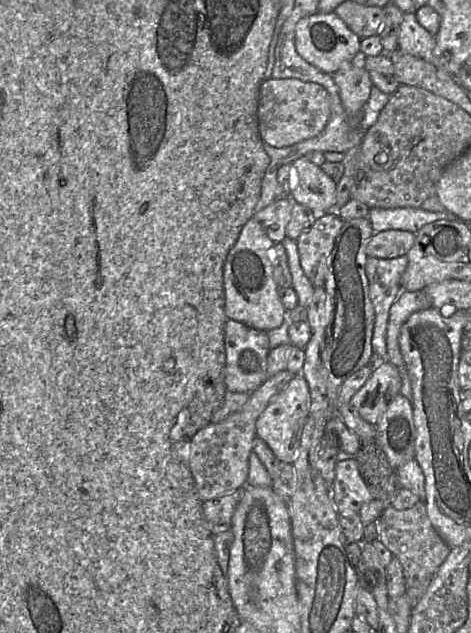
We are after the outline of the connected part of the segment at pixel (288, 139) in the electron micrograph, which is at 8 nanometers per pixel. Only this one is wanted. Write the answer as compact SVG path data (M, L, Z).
M268 78L261 83L258 98L258 126L264 143L287 147L313 138L326 127L331 114L330 98L320 84L296 78Z

